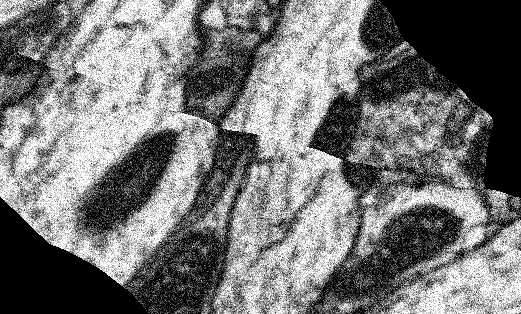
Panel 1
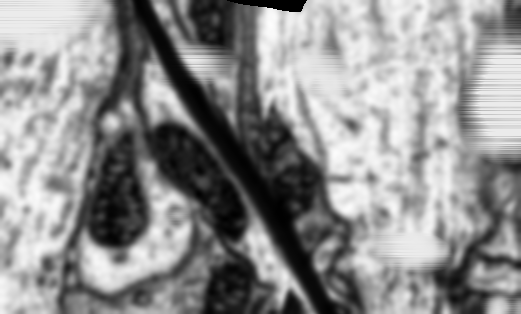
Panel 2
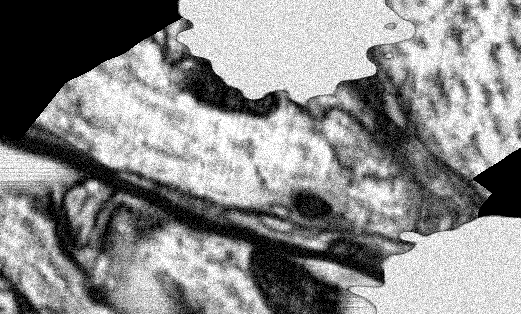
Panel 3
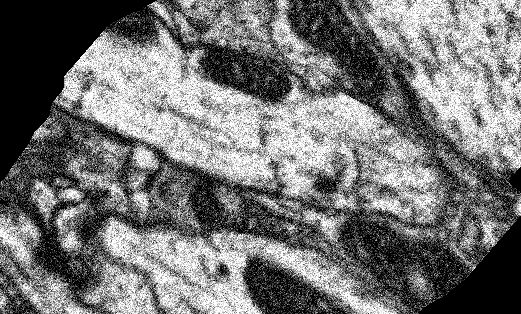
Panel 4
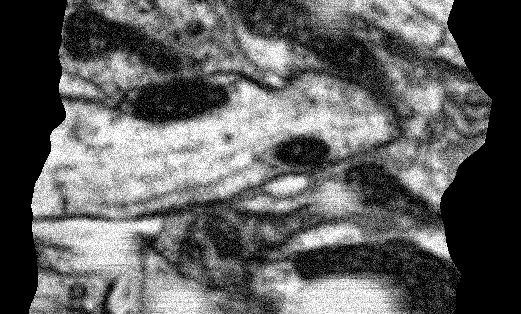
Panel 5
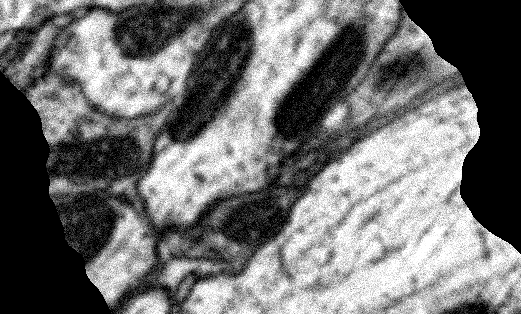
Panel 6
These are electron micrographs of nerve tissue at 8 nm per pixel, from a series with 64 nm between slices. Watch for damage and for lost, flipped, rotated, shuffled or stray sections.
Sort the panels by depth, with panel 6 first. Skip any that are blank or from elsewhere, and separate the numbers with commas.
6, 2, 1, 4, 3, 5

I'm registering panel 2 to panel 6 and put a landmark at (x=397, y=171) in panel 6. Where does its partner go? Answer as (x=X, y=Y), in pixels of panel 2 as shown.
(x=306, y=39)

